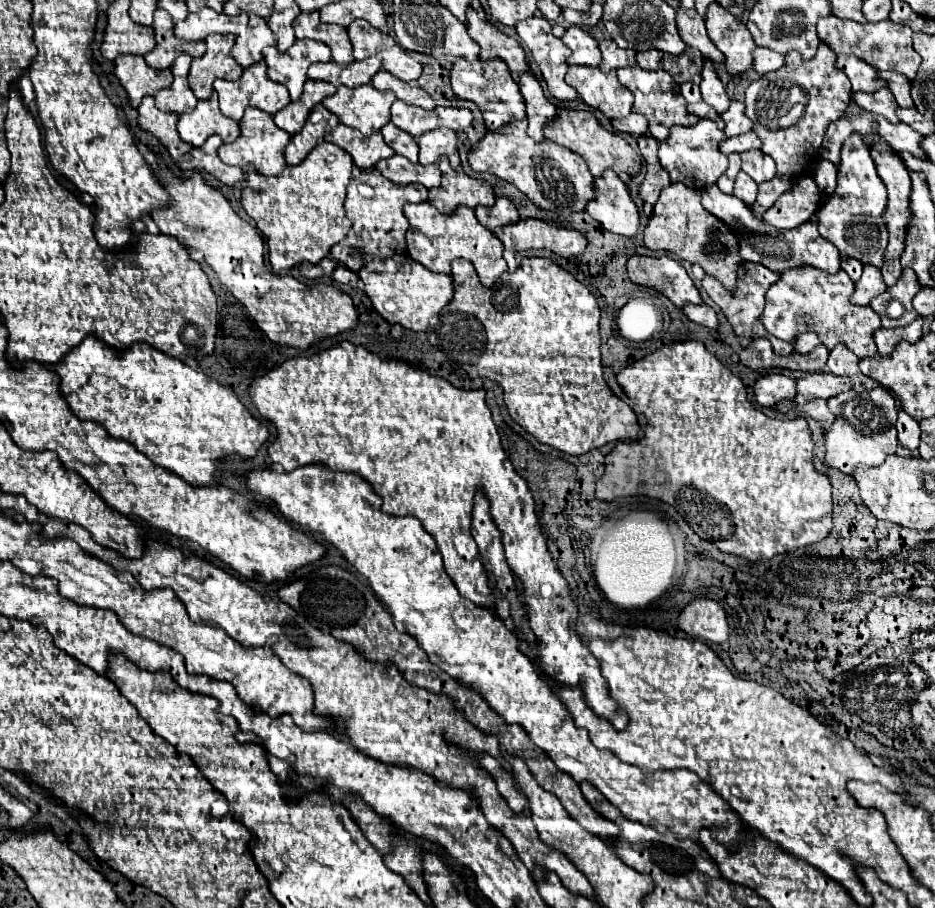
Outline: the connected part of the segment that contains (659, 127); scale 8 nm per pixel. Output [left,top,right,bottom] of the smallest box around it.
[618,66,698,140]

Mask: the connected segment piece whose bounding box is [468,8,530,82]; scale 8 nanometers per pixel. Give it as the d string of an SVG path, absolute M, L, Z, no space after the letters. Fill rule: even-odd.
M474 8L468 12L468 34L480 46L480 60L504 60L512 72L514 82L520 82L520 76L530 70L524 48L514 38L502 34L496 26L482 22Z

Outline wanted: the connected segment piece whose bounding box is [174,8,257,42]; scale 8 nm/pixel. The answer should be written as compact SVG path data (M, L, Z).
M202 8L196 14L188 14L186 20L176 22L176 30L174 34L180 40L186 42L196 42L196 40L204 40L208 34L233 34L236 38L240 34L246 32L247 25L240 24L240 20L248 20L250 16L257 16L240 12L237 16L231 17L224 13L216 14L212 8Z

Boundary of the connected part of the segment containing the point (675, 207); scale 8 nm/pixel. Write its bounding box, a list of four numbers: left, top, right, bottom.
[644,182,742,288]

